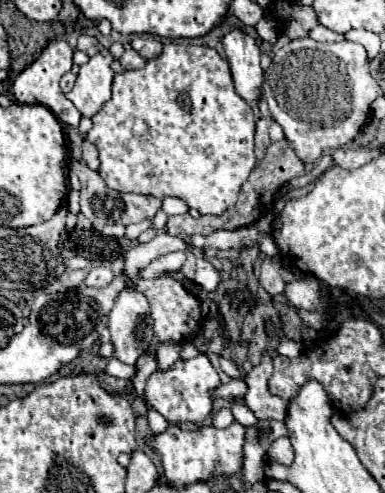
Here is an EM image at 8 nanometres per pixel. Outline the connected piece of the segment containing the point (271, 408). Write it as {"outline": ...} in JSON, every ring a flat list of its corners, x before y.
{"outline":[[264,355,260,365,256,365,248,375,246,375,246,385,248,391,244,395,248,409,258,417,258,419,276,419,284,421,284,411,286,411,286,401,272,395,268,391,268,379,272,375,272,359,270,355]]}

